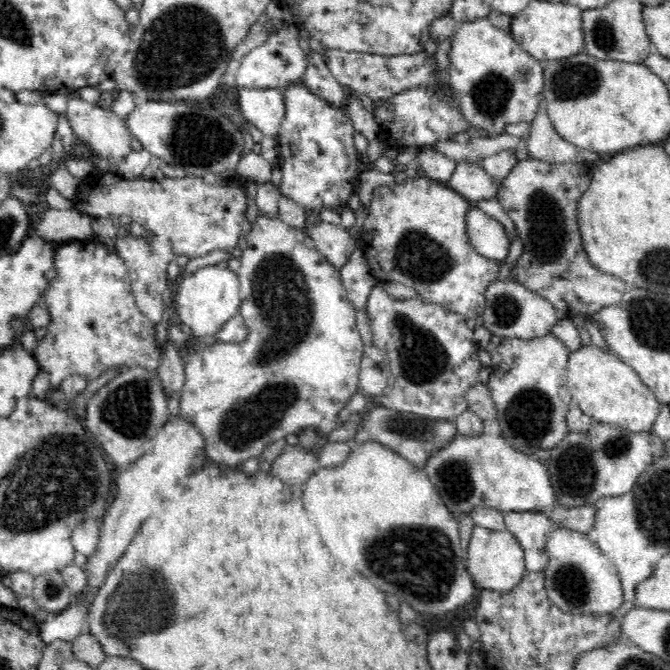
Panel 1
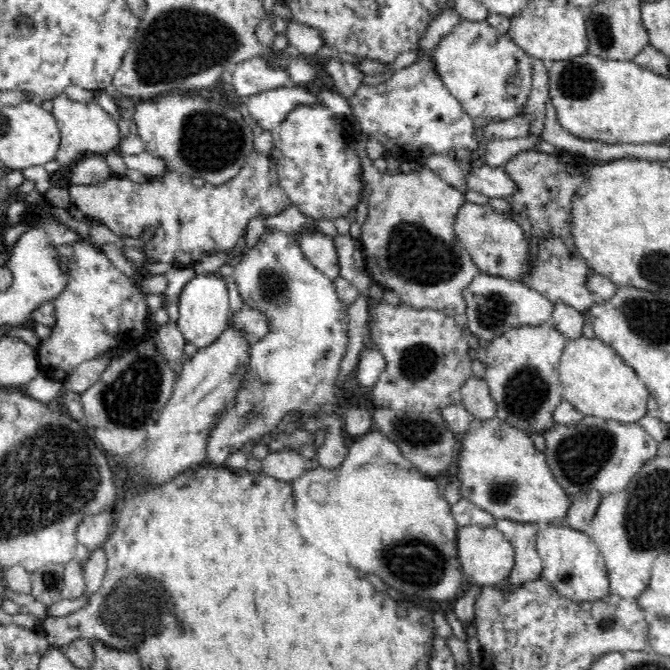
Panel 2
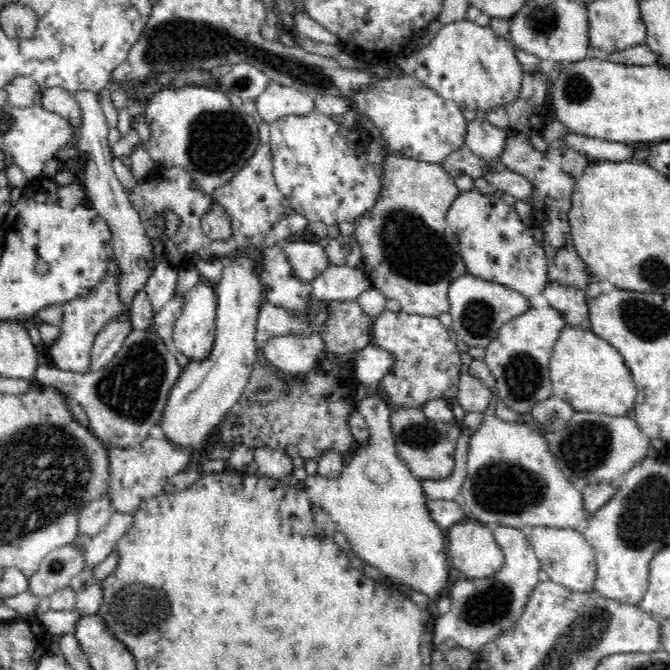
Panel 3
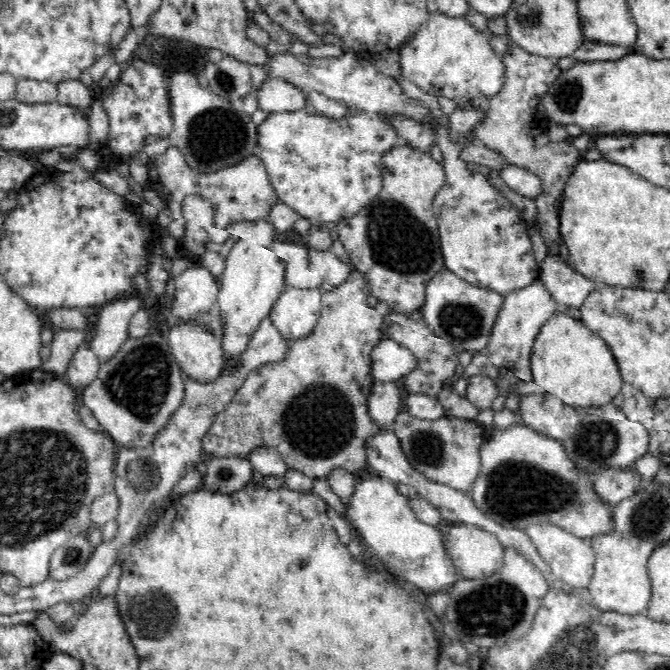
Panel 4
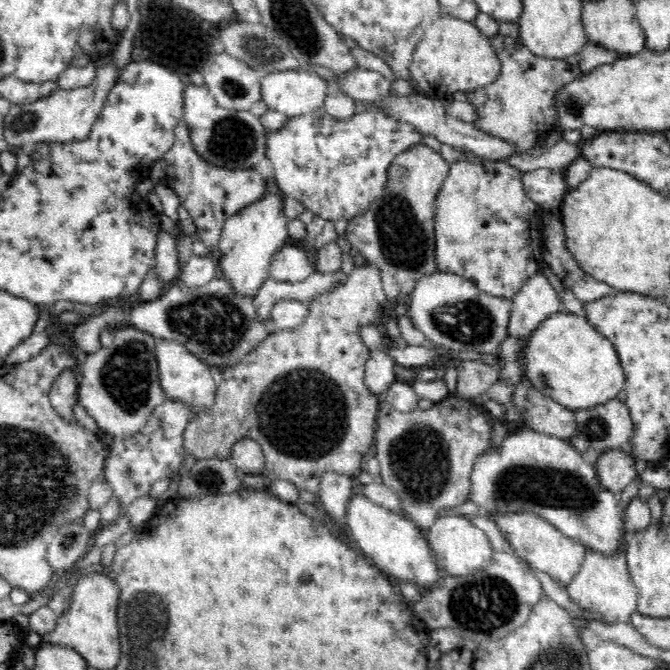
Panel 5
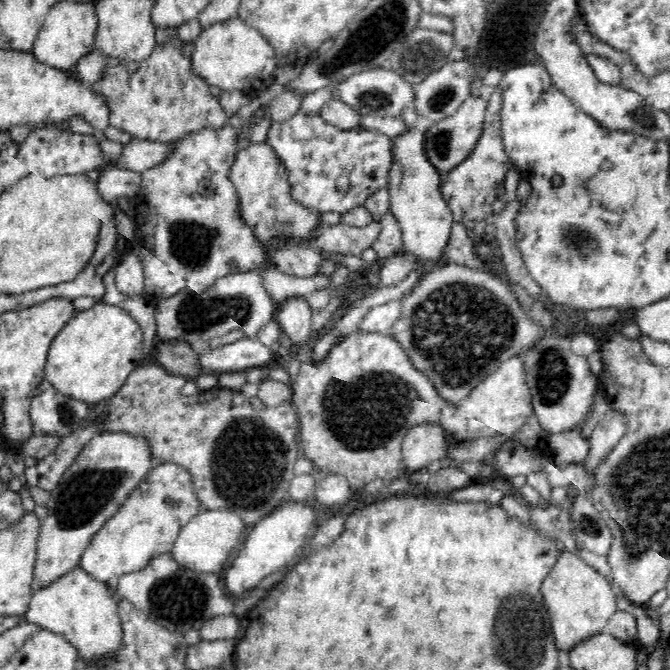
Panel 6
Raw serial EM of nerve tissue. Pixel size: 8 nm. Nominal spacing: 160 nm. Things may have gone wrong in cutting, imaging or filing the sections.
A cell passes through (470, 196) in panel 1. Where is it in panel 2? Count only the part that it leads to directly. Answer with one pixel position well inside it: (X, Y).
(495, 183)

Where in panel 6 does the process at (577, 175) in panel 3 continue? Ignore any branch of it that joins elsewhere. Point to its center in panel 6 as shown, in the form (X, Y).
(159, 100)

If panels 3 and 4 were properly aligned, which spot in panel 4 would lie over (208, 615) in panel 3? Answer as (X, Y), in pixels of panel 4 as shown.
(216, 618)

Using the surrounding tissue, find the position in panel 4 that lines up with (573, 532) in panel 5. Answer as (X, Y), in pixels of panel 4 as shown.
(581, 535)

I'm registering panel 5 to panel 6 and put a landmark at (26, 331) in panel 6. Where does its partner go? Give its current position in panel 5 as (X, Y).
(636, 335)

